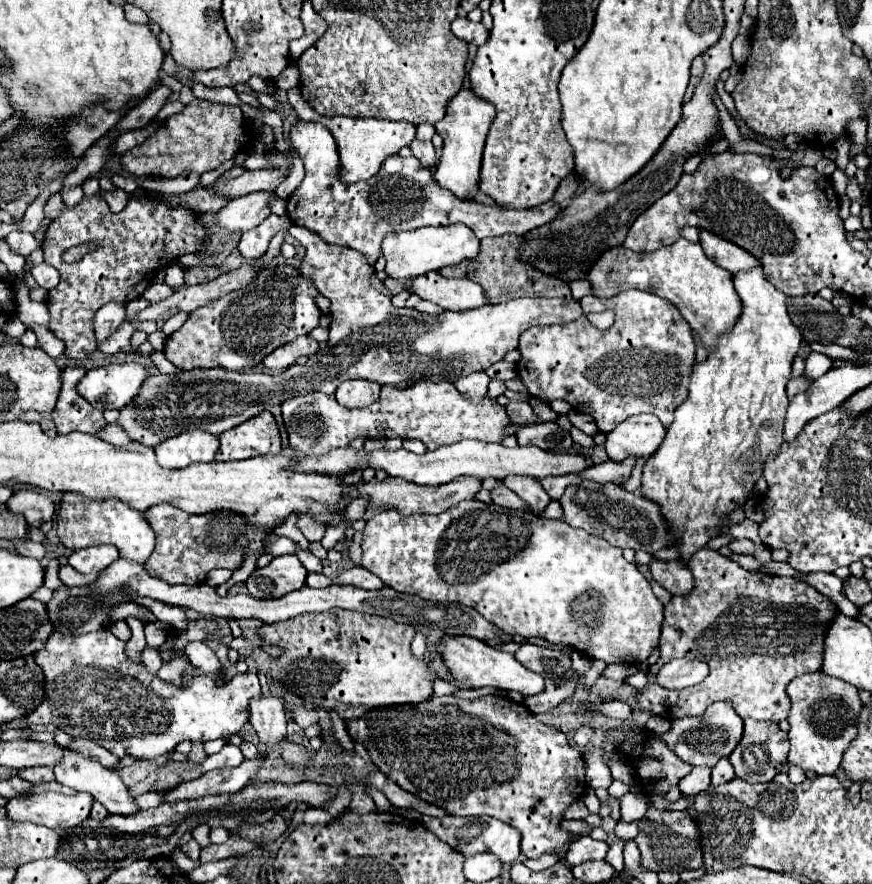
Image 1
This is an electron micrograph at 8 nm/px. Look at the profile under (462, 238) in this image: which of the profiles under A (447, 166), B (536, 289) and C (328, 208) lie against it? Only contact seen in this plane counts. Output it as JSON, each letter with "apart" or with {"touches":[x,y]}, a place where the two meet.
{"A":"apart","B":{"touches":[462,260]},"C":{"touches":[430,226]}}

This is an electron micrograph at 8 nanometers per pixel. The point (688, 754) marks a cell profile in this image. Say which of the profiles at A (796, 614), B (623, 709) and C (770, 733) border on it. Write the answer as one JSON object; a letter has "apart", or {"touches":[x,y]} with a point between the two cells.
{"A":{"touches":[708,707]},"B":"apart","C":{"touches":[740,738]}}

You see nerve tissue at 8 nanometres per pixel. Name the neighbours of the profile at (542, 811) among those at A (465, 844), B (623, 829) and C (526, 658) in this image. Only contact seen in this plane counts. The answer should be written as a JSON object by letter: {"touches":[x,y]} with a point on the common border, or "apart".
{"A":{"touches":[500,820]},"B":"apart","C":{"touches":[528,709]}}

